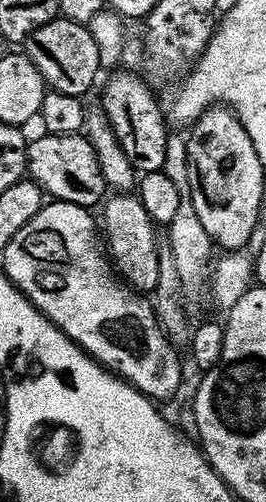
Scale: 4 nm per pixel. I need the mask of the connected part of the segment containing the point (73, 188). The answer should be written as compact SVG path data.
M40 133L36 140L33 138L28 145L26 175L32 182L38 184L45 196L61 203L73 203L79 207L92 209L95 208L96 202L99 204L105 198L106 184L102 175L102 169L99 168L98 157L95 155L94 147L84 133L77 133L75 135Z

